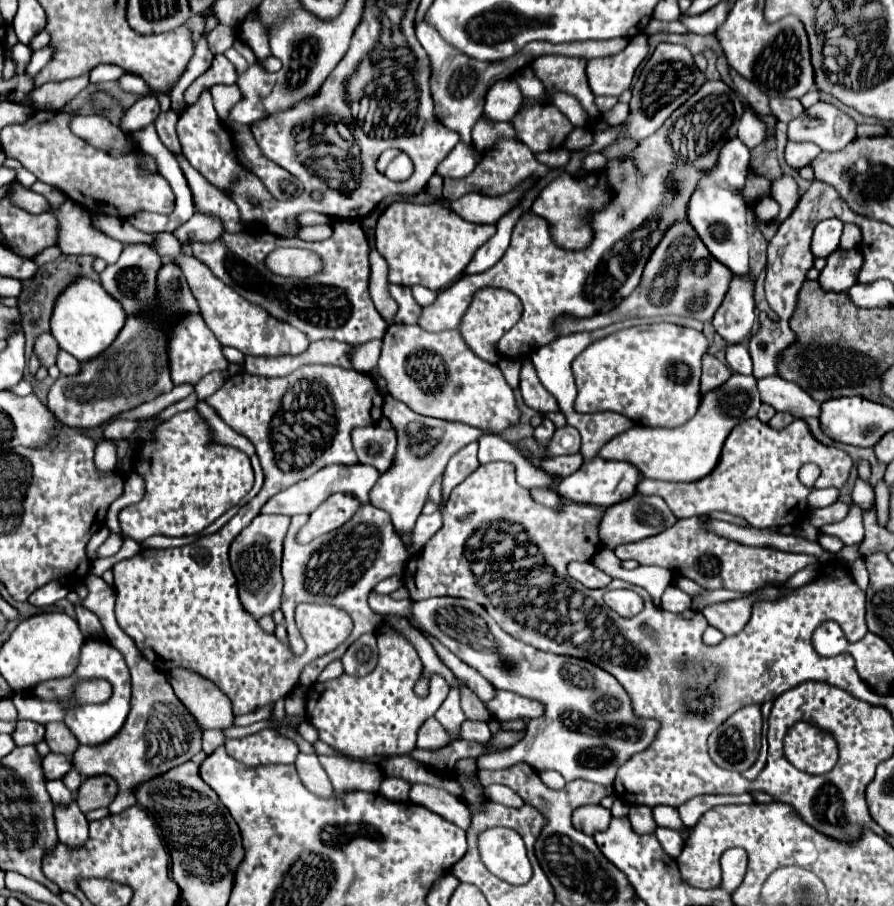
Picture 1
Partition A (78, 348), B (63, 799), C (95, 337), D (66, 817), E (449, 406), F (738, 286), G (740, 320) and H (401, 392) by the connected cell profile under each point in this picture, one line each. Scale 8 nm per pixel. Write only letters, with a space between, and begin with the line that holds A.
A C
B
D
E H
F G

